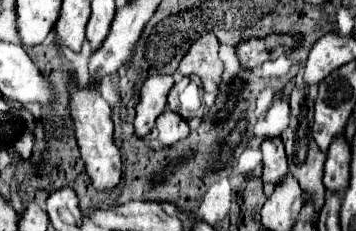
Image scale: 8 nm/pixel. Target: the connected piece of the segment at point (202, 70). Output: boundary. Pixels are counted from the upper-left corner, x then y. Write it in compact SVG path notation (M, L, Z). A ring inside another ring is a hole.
M214 34L202 36L182 58L178 72L182 76L198 76L206 92L216 92L222 84L222 60L218 56L218 40Z

